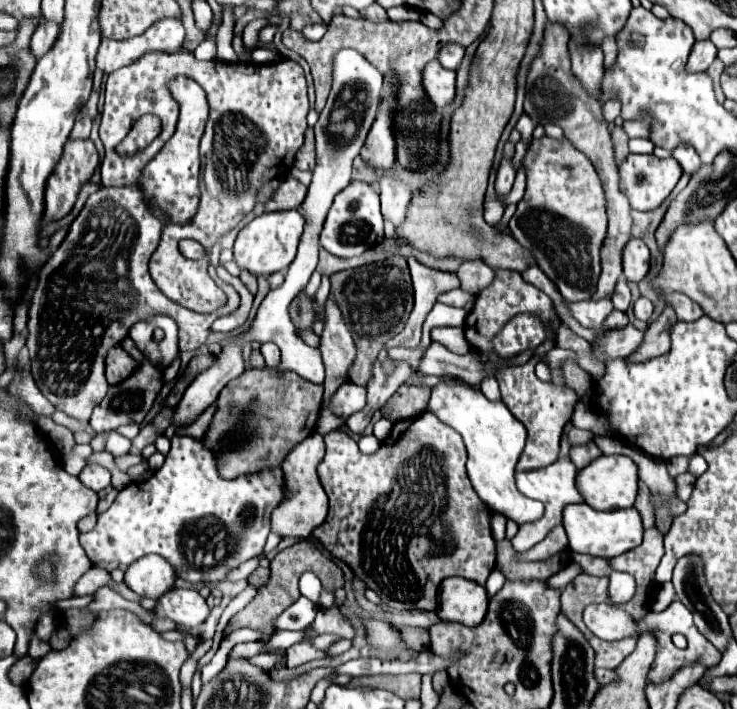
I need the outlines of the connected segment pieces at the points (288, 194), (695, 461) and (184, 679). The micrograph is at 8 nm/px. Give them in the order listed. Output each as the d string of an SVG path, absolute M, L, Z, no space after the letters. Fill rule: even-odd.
M287 175L285 181L279 185L279 189L273 193L273 197L265 203L267 211L285 211L285 209L299 209L305 199L307 187L299 183L295 177Z
M693 455L691 457L691 461L689 461L689 473L693 473L695 477L699 477L699 475L703 475L705 473L705 469L707 469L707 463L705 463L705 459L701 457L701 455Z
M187 659L185 661L185 665L181 667L181 685L183 687L191 687L191 679L193 679L193 673L195 673L195 669L197 669L197 661L193 661L193 659Z

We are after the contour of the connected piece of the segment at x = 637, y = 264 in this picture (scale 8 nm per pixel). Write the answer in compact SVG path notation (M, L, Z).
M631 237L623 253L623 275L627 281L639 283L649 271L649 249L643 239Z

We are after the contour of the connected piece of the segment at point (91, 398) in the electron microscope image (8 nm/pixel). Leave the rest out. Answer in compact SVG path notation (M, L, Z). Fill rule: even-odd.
M175 77L173 81L169 81L169 91L173 99L179 103L179 123L177 123L175 135L163 145L163 149L141 171L139 183L131 187L99 187L99 191L95 191L87 199L85 207L81 209L77 219L71 223L65 241L49 257L49 261L41 267L37 287L33 291L33 299L29 307L29 323L27 323L27 329L29 329L27 349L31 357L33 379L39 391L55 405L55 409L61 409L63 413L79 421L89 421L93 407L99 405L99 401L103 401L103 397L107 395L109 383L105 381L105 353L111 347L119 345L129 335L129 329L137 321L145 321L145 317L153 317L153 315L173 317L173 321L177 321L177 327L179 327L179 339L177 339L179 351L183 353L183 351L195 351L199 345L203 345L211 333L209 331L211 323L217 317L233 313L239 305L237 291L217 277L213 265L209 267L209 275L227 295L225 307L213 313L195 313L195 311L189 311L173 303L157 289L147 269L149 257L159 245L165 221L181 223L181 225L189 223L197 213L197 205L201 197L199 193L199 139L203 135L203 129L209 117L207 95L201 89L201 85L197 85L197 81L187 79L187 77ZM151 209L161 211L165 215L165 221L157 219L151 213Z

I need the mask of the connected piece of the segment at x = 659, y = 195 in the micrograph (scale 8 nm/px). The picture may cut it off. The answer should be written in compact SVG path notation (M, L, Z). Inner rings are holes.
M629 153L619 165L619 173L621 173L621 189L625 189L629 205L637 211L651 211L657 209L669 197L669 193L673 191L673 187L681 177L681 167L673 157L659 159L655 155Z

